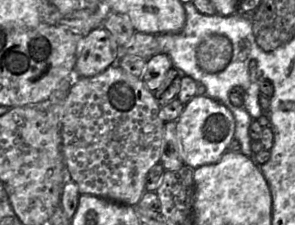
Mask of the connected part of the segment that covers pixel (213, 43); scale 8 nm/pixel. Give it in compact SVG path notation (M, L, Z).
M222 34L206 37L197 47L199 67L207 73L219 73L230 63L233 55L231 41Z

